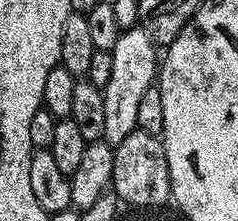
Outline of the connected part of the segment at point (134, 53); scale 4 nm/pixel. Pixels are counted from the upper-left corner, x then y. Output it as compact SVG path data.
M142 27L123 30L112 48L114 64L110 70L110 83L103 85L104 102L106 103L106 131L104 141L111 146L122 143L126 135L136 130L138 123L138 106L142 95L153 88L158 77L158 46L152 36Z

